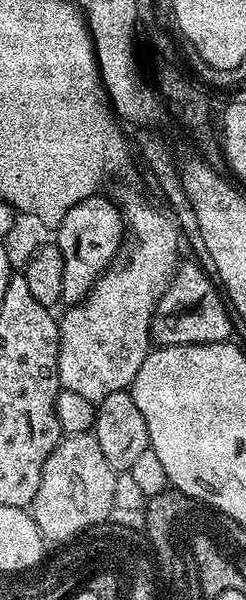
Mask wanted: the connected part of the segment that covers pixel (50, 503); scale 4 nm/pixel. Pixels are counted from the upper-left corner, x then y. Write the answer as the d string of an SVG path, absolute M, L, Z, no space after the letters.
M91 432L66 435L49 455L42 470L40 489L32 504L32 514L42 536L50 543L57 543L62 537L78 531L86 523L94 523L106 515L106 511L114 511L116 505L110 501L111 493L115 493L115 472L105 460L99 442Z

